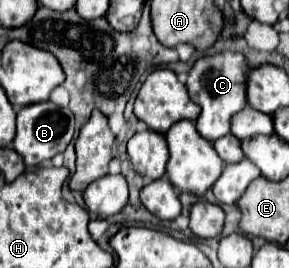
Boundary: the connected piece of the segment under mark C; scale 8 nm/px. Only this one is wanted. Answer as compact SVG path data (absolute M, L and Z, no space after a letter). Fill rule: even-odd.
M224 51L218 55L208 55L208 57L200 57L190 73L188 73L188 93L190 99L194 103L198 103L202 107L200 117L196 119L196 131L208 139L210 143L214 143L216 139L224 137L230 133L230 119L234 113L242 111L248 103L246 97L246 57L238 51Z

